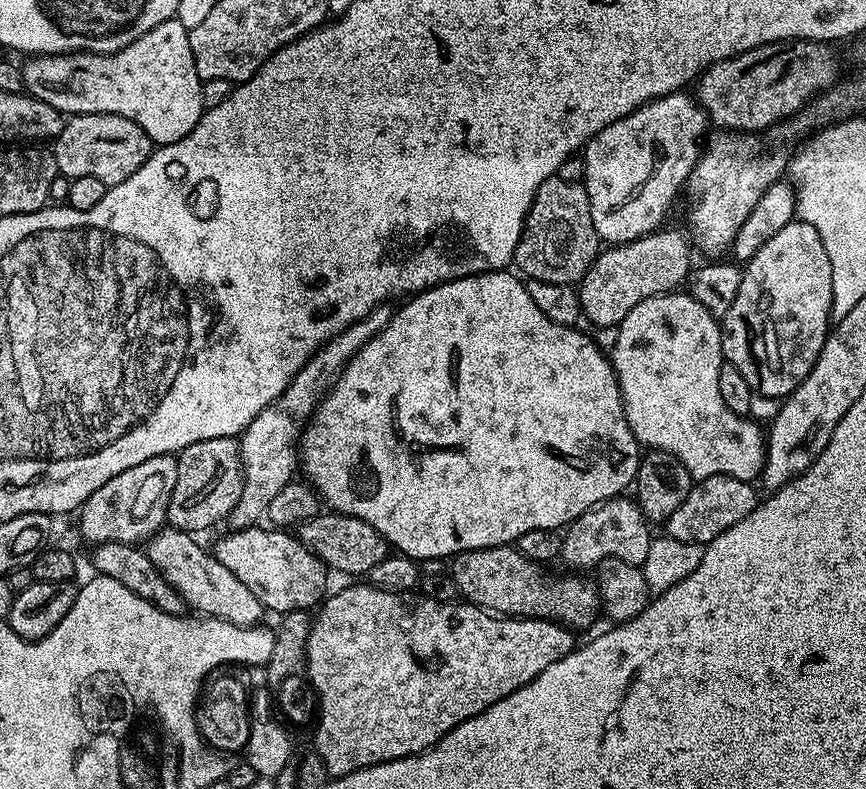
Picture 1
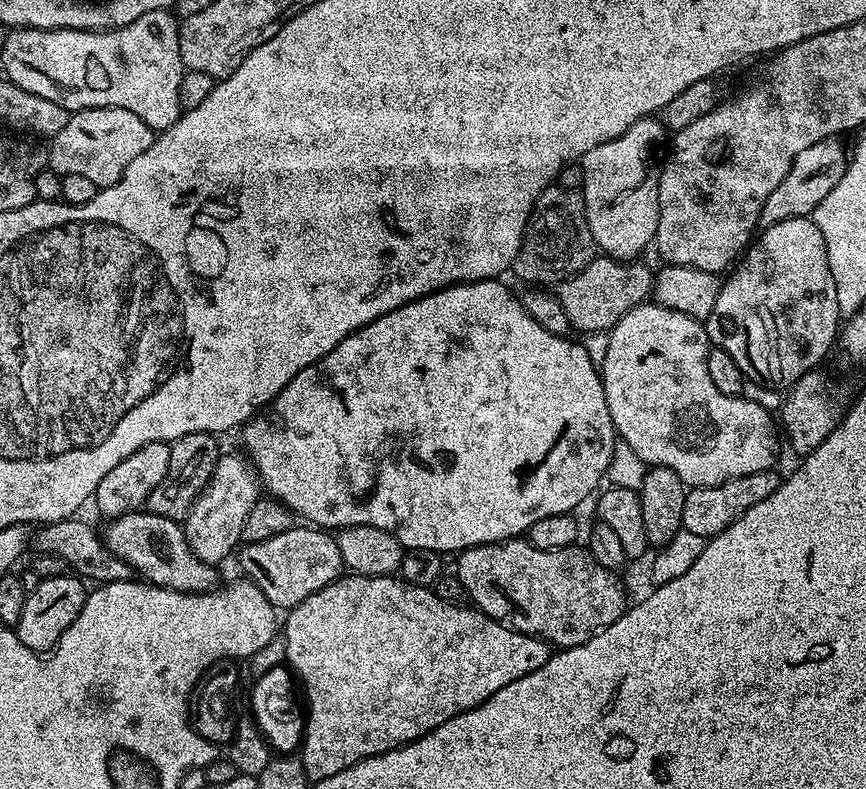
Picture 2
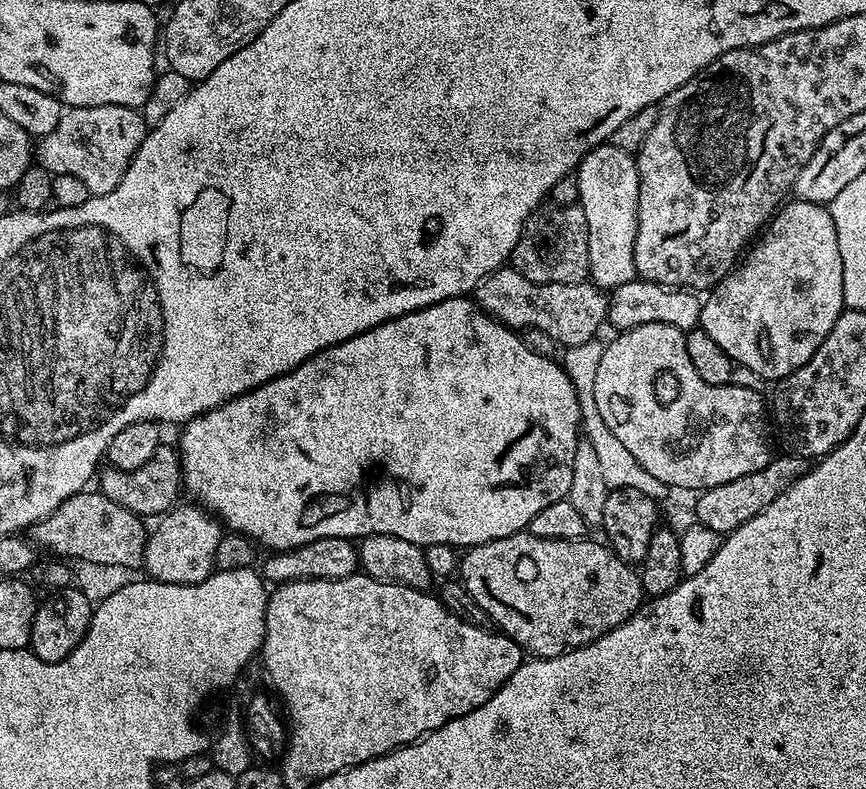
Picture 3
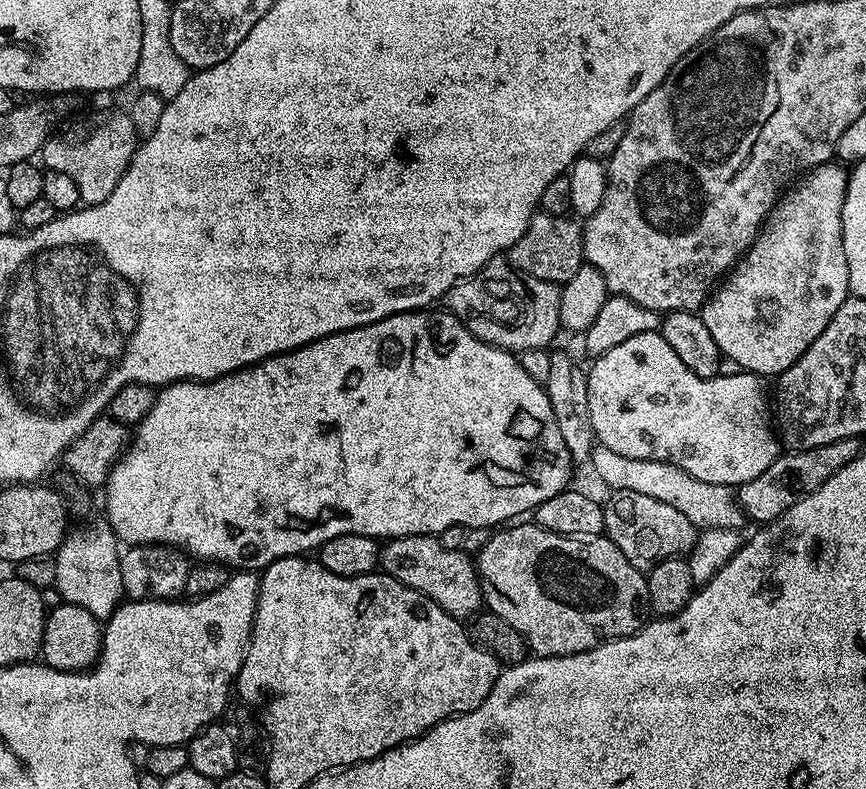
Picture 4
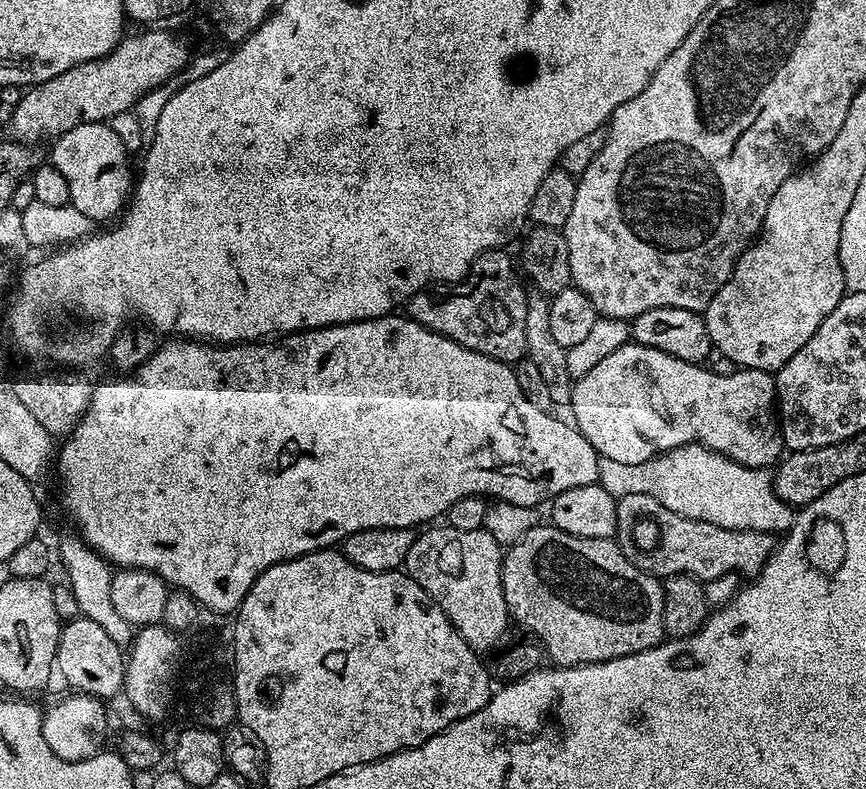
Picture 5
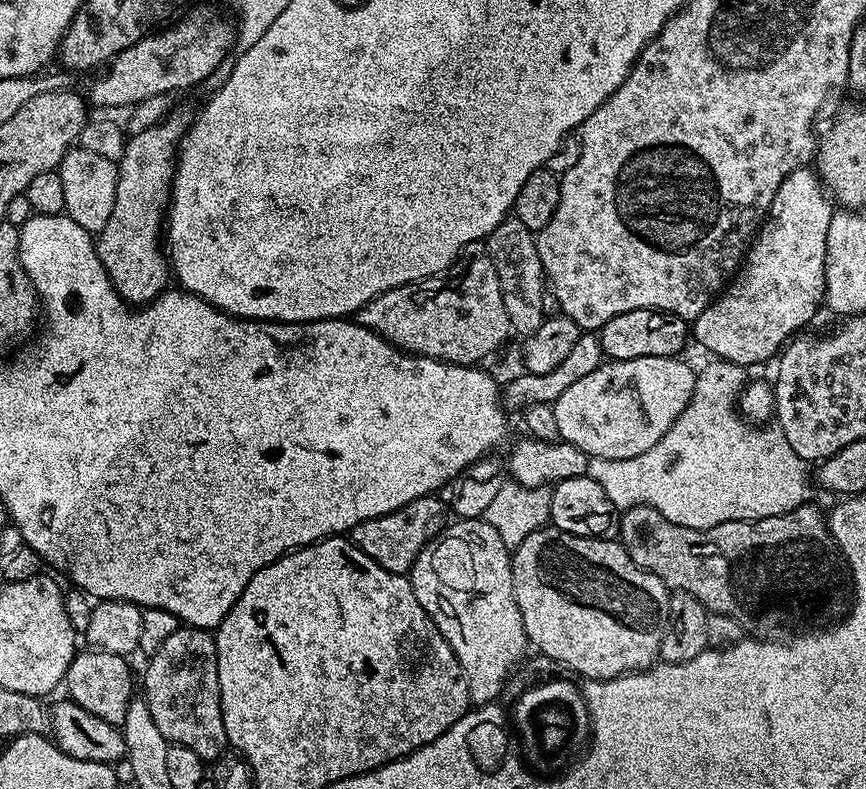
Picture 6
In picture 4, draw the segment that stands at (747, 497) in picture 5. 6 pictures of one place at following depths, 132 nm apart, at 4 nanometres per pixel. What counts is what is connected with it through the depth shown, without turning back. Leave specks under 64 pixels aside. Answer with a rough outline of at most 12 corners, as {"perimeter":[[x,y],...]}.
{"perimeter":[[592,457],[609,489],[682,510],[697,529],[740,530],[729,485],[665,460]]}

